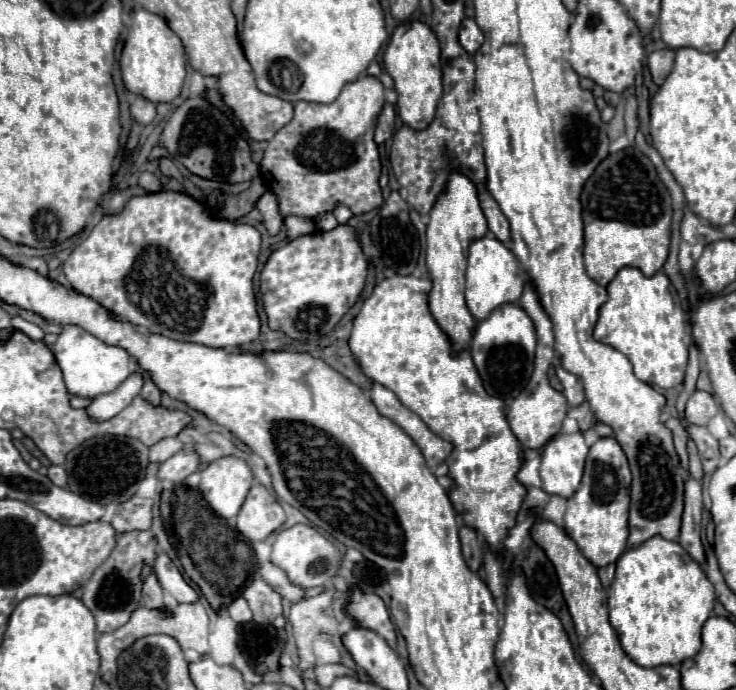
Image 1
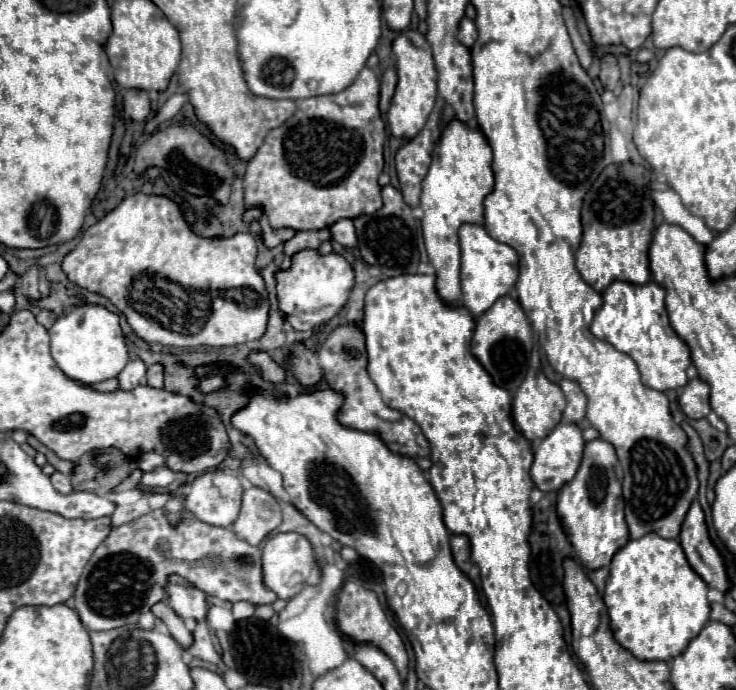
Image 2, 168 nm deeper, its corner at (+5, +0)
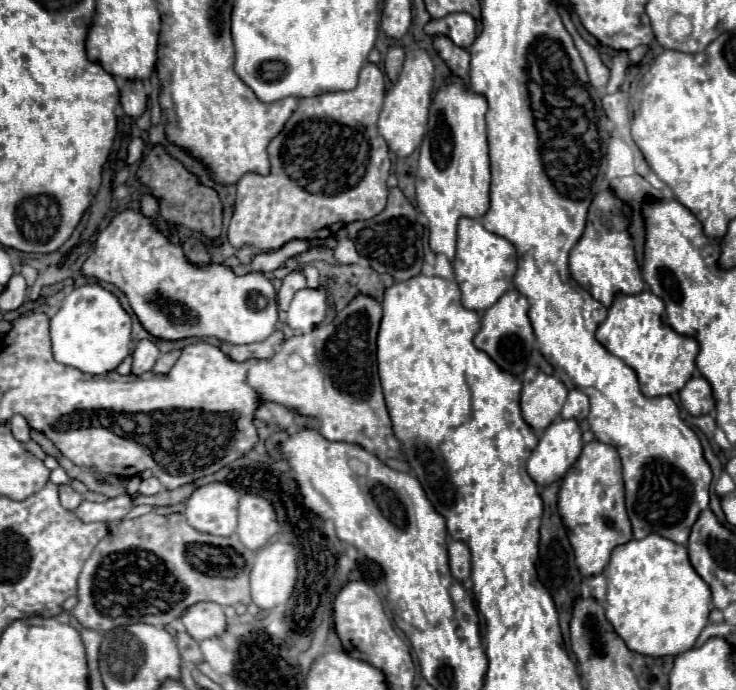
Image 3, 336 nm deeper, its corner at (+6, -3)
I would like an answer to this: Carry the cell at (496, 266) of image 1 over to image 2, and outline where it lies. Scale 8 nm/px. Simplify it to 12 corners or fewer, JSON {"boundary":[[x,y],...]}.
{"boundary":[[459,227],[463,305],[477,317],[517,281],[519,257]]}

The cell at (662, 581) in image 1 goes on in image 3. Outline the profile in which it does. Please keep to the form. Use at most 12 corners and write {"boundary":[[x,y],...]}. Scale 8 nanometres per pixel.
{"boundary":[[686,546],[612,552],[606,618],[632,652],[676,656],[712,596]]}

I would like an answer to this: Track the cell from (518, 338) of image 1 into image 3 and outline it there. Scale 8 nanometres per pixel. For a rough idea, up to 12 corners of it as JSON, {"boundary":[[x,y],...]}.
{"boundary":[[508,290],[474,346],[520,376],[534,346],[528,300]]}

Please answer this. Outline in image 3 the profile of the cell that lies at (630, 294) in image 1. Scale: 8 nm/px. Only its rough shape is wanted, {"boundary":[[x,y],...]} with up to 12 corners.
{"boundary":[[650,290],[616,294],[596,340],[636,370],[642,394],[678,392],[698,342]]}

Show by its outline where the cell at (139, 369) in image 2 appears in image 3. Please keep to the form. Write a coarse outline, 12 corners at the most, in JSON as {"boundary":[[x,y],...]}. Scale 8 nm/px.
{"boundary":[[150,340],[136,344],[132,374],[150,372],[160,352]]}

